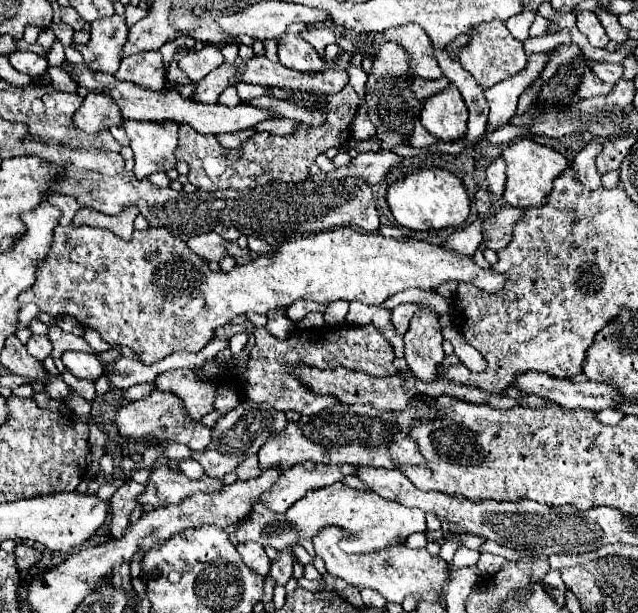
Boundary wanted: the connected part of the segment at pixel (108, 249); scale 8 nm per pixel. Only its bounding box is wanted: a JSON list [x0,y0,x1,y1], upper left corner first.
[19,226,505,364]

